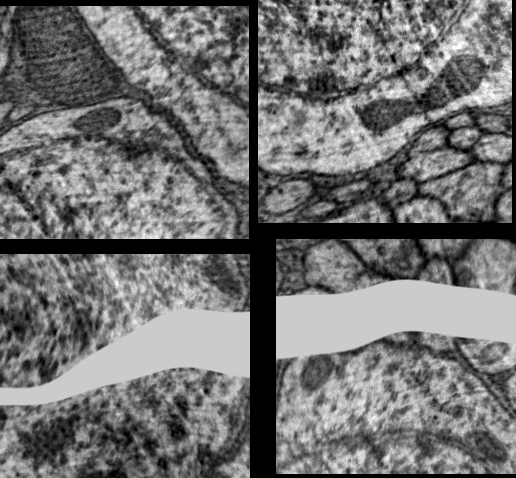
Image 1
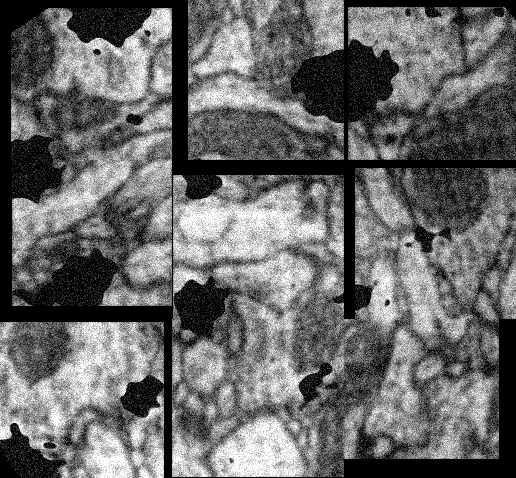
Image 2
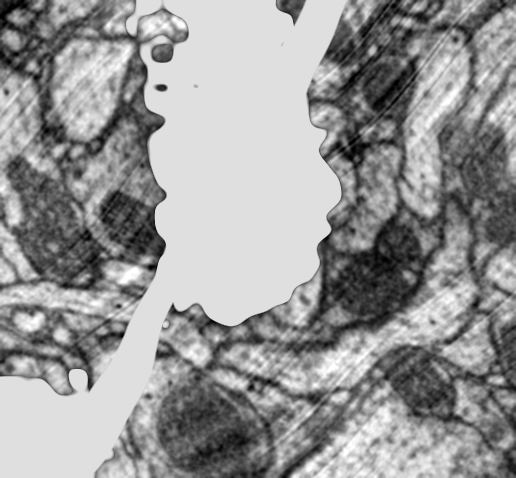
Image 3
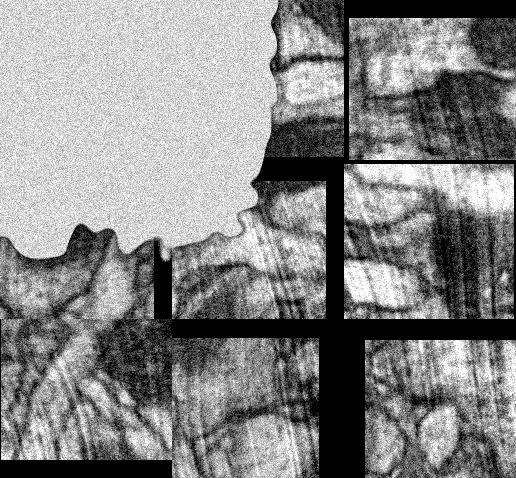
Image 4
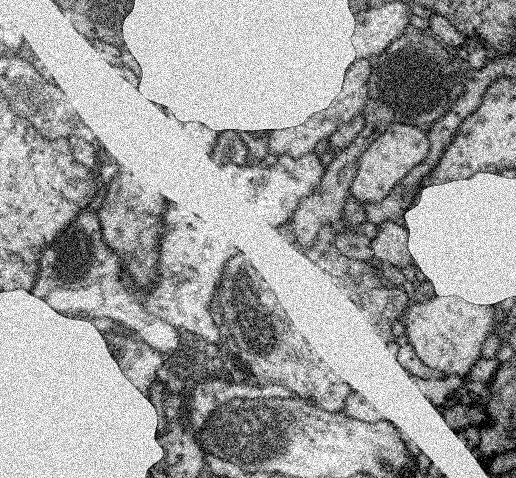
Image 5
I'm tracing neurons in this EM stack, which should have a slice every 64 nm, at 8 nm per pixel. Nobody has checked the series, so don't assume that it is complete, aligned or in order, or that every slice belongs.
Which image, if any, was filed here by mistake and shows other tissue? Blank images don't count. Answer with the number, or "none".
1

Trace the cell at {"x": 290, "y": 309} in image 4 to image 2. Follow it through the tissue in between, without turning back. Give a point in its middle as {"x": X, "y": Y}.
{"x": 247, "y": 309}

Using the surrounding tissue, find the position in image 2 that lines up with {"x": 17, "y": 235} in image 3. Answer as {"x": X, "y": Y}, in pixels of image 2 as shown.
{"x": 372, "y": 396}

